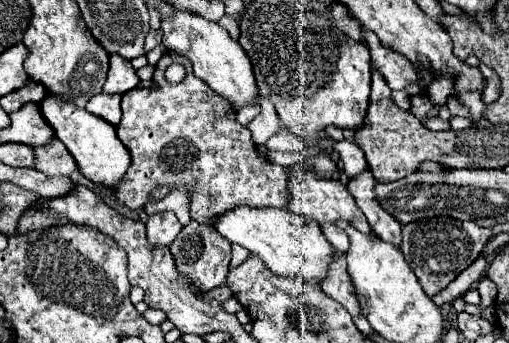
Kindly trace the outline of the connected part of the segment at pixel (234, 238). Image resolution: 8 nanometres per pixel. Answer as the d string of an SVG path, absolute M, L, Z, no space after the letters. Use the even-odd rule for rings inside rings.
M236 206L220 214L214 228L232 244L240 244L260 256L260 260L278 276L302 276L314 284L318 284L318 280L326 274L334 254L334 248L322 236L322 230L314 224L314 220L306 220L306 216L298 216L286 208Z

